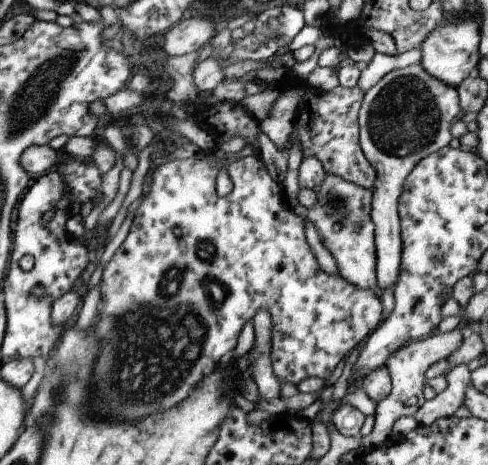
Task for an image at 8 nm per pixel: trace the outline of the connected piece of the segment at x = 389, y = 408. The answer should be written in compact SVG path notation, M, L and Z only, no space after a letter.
M456 327L452 332L445 334L434 332L424 339L406 342L398 351L395 351L385 364L391 377L391 394L377 404L375 409L374 429L368 436L362 438L362 446L371 448L381 446L391 437L394 422L401 417L414 417L425 402L422 388L426 384L425 372L432 364L448 359L463 342L465 331Z

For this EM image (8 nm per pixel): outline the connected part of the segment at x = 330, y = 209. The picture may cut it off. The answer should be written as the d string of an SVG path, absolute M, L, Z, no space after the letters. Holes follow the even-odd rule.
M328 173L324 182L313 189L316 201L306 212L308 221L316 227L322 245L330 250L336 260L340 276L350 280L360 288L368 288L374 292L377 286L377 251L374 248L374 224L370 220L370 200L372 190L362 190L352 182L343 180L337 175ZM364 200L364 210L362 210Z

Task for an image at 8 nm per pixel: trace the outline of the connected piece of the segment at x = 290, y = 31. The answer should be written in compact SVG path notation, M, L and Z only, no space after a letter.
M296 4L268 8L258 15L254 32L236 41L230 55L239 61L266 61L289 47L305 26L303 13Z

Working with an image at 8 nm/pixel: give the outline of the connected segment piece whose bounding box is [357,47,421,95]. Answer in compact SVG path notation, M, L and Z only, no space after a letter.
M420 47L395 56L377 53L370 63L362 66L362 73L360 74L360 80L357 86L366 95L368 90L380 82L388 72L394 71L395 69L404 69L412 64L421 64Z

